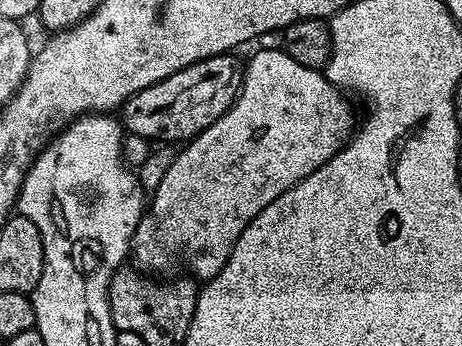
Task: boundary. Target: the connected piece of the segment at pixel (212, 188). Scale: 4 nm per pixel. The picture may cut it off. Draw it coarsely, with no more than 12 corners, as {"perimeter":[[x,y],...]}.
{"perimeter":[[254,52],[131,240],[150,276],[227,265],[355,134],[342,88]]}

